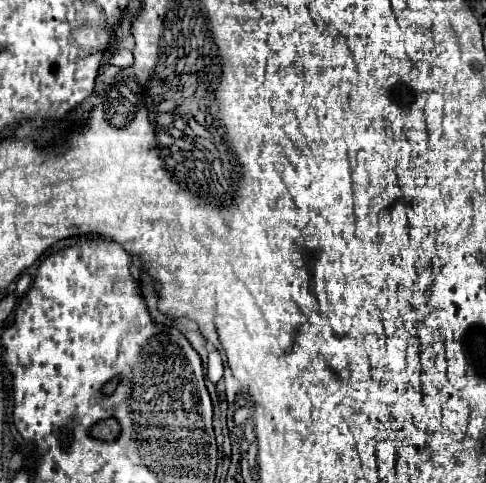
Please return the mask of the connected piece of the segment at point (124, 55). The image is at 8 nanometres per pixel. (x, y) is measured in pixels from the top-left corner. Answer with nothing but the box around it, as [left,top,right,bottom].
[108,50,134,67]

